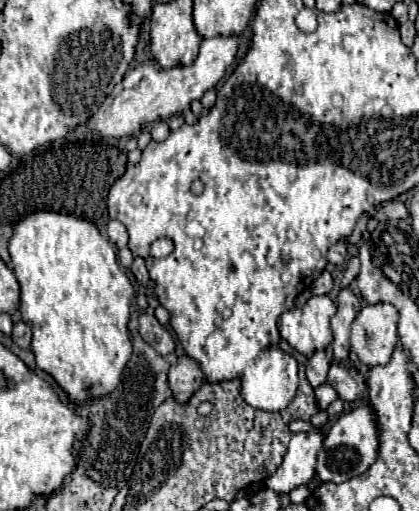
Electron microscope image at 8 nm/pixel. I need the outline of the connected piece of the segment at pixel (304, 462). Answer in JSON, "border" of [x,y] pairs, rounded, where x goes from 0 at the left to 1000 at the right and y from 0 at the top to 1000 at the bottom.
{"border":[[[771,843],[704,847],[690,863],[671,914],[632,941],[632,953],[661,969],[690,969],[709,953],[737,949],[752,933],[757,883],[771,871]]]}

